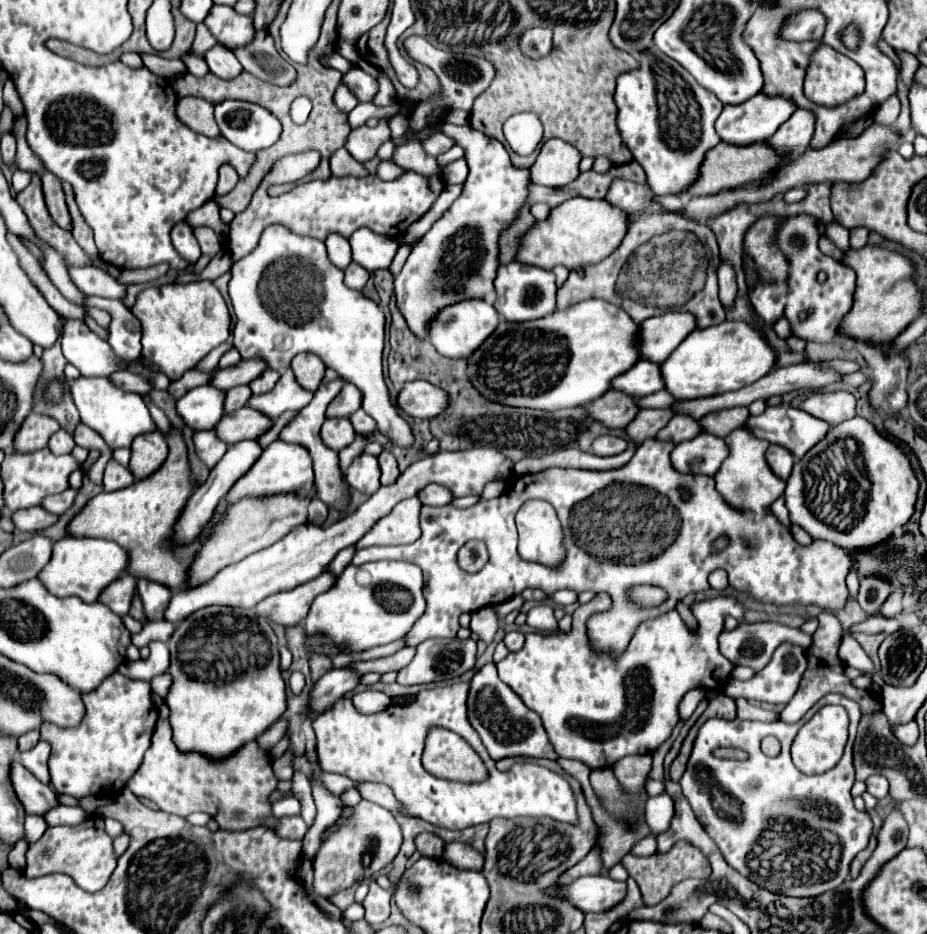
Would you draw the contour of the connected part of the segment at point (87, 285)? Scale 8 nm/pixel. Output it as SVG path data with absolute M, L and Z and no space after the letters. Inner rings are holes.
M68 266L68 274L76 288L88 296L124 300L126 286L94 266Z

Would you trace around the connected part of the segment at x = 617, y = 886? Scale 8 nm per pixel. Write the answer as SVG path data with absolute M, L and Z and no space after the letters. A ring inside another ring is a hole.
M584 876L566 886L550 888L548 894L568 898L576 908L584 912L606 912L612 910L626 898L626 882L612 880L610 876Z

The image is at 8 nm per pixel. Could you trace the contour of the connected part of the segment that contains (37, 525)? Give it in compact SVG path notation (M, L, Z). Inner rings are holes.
M36 506L36 508L28 508L24 512L14 512L12 520L14 520L16 528L22 532L38 532L38 530L54 526L58 522L58 516L50 514L42 506Z

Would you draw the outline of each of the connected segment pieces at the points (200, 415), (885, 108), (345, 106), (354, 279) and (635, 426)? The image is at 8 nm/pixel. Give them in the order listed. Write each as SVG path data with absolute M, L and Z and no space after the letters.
M198 386L180 398L176 408L190 428L212 430L224 416L224 396L216 386Z
M892 96L878 108L878 112L874 114L874 122L878 122L878 124L894 124L898 114L900 114L900 100L896 96Z
M340 84L340 86L338 86L338 90L336 90L336 96L334 96L336 106L338 106L340 110L344 110L346 113L349 113L354 106L358 106L358 104L360 104L360 100L358 100L356 96L352 96L352 92L348 92L348 90L350 90L348 86Z
M352 262L352 264L344 270L344 274L346 274L344 284L348 284L348 288L352 288L352 290L362 290L362 288L366 286L368 278L370 278L368 270L360 268L360 264L356 264L356 262Z
M641 409L636 418L625 428L625 432L631 438L635 448L638 448L644 440L654 438L662 426L670 422L674 416L674 410L665 409Z

